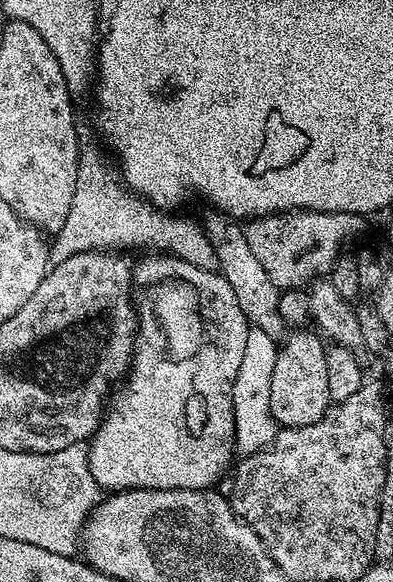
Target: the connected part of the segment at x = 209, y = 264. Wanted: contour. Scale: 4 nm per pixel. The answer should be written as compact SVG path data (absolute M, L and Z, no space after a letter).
M84 142L79 153L79 172L77 173L77 185L75 186L75 192L73 193L73 205L69 205L69 217L65 217L65 225L61 225L58 235L54 236L54 238L50 240L50 262L52 264L60 263L61 261L65 261L65 257L69 257L78 251L110 251L115 253L120 249L127 249L123 247L147 247L143 249L158 249L160 252L173 254L179 259L189 261L189 265L197 265L197 269L205 269L206 271L216 270L216 268L218 268L218 259L214 255L213 245L207 239L207 232L204 231L204 228L200 226L198 222L195 224L193 220L182 219L181 216L175 214L179 213L172 213L170 210L160 209L156 207L154 203L136 195L134 191L125 186L122 178L120 178L118 174L110 175L110 173L103 168L103 159L99 156L98 149L95 148L93 144Z

